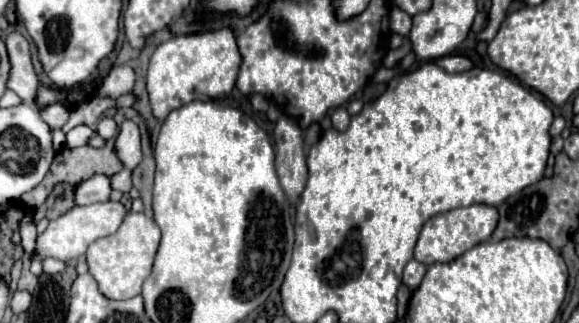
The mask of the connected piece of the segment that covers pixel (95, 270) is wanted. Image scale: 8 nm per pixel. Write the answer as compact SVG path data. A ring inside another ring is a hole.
M130 211L120 225L120 231L114 235L108 235L104 239L94 241L88 245L86 253L80 257L86 257L88 275L92 275L98 283L98 289L108 299L130 299L140 295L140 287L148 273L152 271L154 255L160 245L160 229L154 223L154 219L146 217L144 213Z

